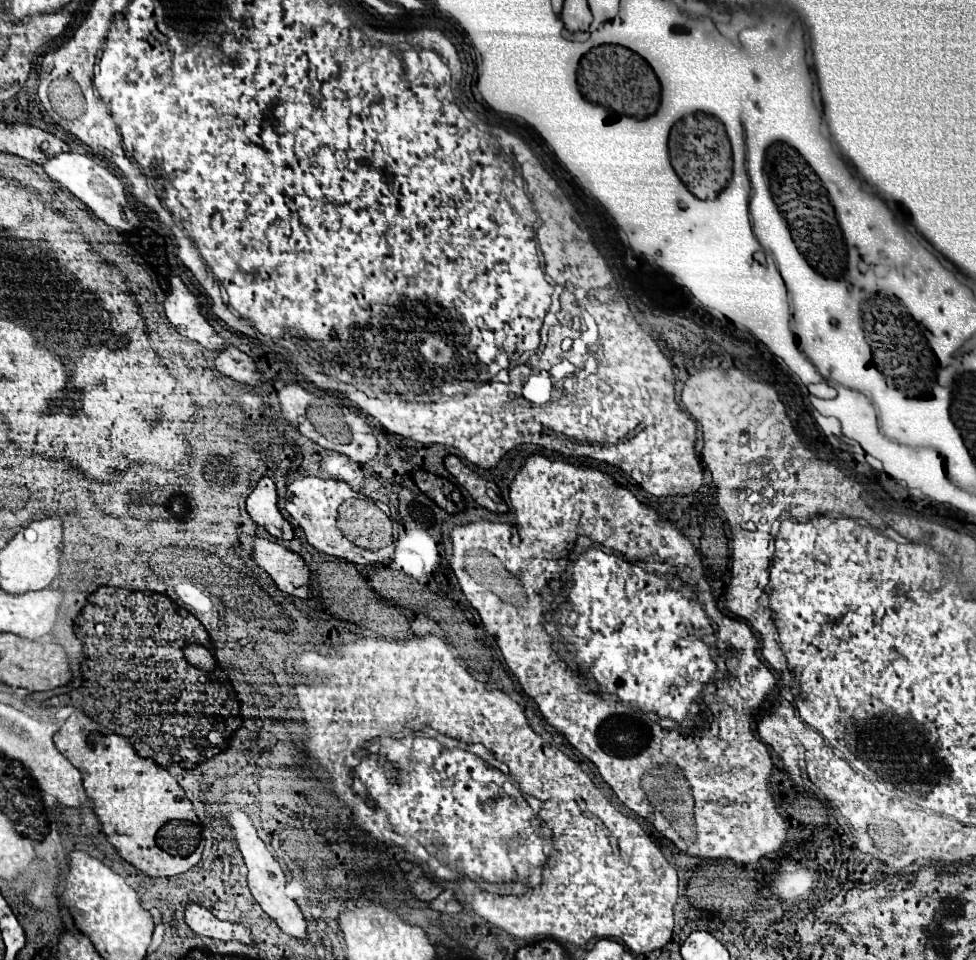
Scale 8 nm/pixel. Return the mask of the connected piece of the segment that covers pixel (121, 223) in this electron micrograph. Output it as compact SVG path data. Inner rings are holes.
M60 152L54 156L46 156L46 160L40 166L54 182L60 182L62 188L66 188L78 200L82 200L106 224L124 232L130 232L142 224L126 200L124 184L108 168L96 164L92 158L78 152Z

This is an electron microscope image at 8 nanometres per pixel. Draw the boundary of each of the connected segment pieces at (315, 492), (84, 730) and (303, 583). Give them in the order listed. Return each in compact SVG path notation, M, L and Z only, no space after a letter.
M296 478L294 482L290 482L288 490L286 490L286 498L290 500L286 506L288 516L302 528L306 540L310 546L314 546L316 550L348 560L352 564L376 564L376 562L386 562L392 554L394 554L394 539L392 534L392 544L388 544L388 550L366 550L366 548L358 548L356 544L348 542L342 532L336 526L336 510L338 506L346 500L346 498L360 498L358 492L354 492L346 482L342 480L322 480L322 478Z
M70 716L62 728L54 734L54 744L84 776L84 790L94 804L106 840L118 850L118 854L146 876L176 876L198 864L200 854L178 856L166 852L156 844L156 832L170 820L198 820L190 800L184 796L180 784L158 764L148 758L140 758L126 738L118 734L106 734L108 746L90 748L88 734L94 732L94 724L86 716Z
M252 538L252 560L276 582L276 586L292 596L306 598L310 572L300 554L264 538Z

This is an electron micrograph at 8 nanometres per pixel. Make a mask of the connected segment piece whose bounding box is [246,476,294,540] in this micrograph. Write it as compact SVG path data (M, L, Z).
M262 476L254 488L254 492L246 498L246 510L250 514L250 518L266 528L268 534L272 534L274 538L282 538L282 540L290 540L292 538L292 526L282 518L278 504L276 504L276 486L272 482L272 478Z

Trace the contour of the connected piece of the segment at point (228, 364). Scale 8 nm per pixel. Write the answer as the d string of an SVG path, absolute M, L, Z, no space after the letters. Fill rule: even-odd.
M226 346L224 350L214 354L214 368L238 382L246 382L252 386L262 384L262 374L258 372L254 360L234 346Z

